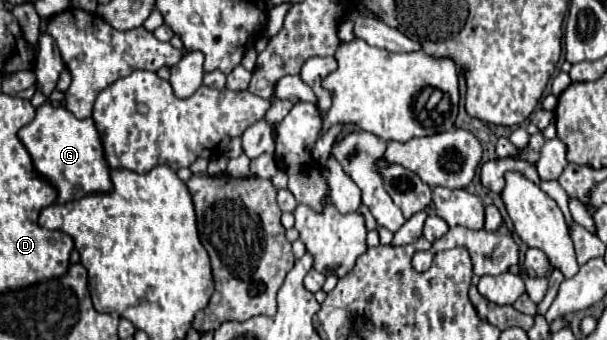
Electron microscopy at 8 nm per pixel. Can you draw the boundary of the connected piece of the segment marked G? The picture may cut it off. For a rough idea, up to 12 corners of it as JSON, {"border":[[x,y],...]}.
{"border":[[48,98],[18,130],[58,204],[112,188],[92,118]]}

